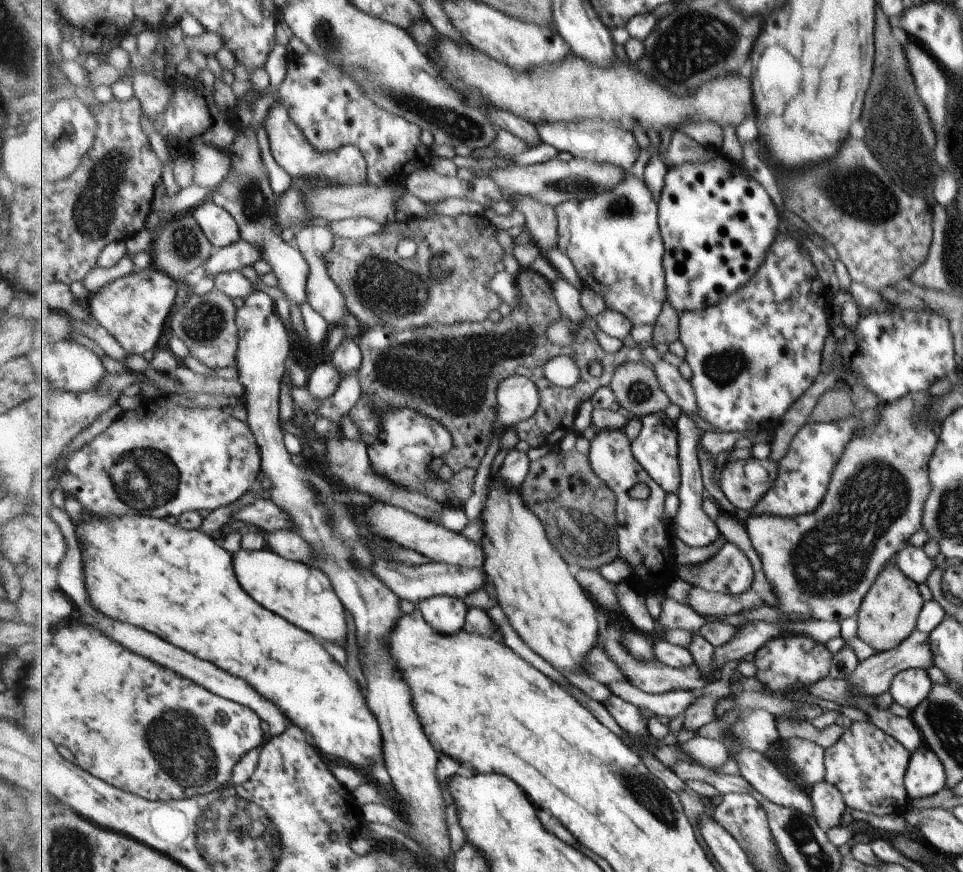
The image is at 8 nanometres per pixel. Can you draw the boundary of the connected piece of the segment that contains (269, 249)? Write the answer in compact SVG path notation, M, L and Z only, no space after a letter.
M251 127L243 129L243 134L235 138L235 142L229 146L228 150L232 158L231 170L229 170L229 176L221 182L219 190L213 191L217 193L213 200L237 220L243 240L265 250L264 260L271 262L271 268L279 278L278 288L283 291L283 296L292 303L305 304L309 264L303 258L297 244L294 241L285 242L281 236L283 227L277 218L277 195L271 188L268 172L261 160L261 150L259 150L255 131Z

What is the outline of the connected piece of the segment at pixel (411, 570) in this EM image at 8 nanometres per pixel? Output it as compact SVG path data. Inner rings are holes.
M378 558L375 560L373 572L379 575L379 578L403 600L409 600L412 603L419 604L427 598L439 595L449 595L455 598L464 598L476 590L484 590L487 580L487 572L484 568L462 567L456 564L447 564L446 562L431 561L425 566L407 566L407 564L397 564Z

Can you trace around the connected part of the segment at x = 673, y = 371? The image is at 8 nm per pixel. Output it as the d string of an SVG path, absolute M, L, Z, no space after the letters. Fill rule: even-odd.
M660 359L653 364L653 368L663 390L671 397L672 402L678 405L682 411L699 415L699 404L697 404L697 394L695 394L692 380L687 380L681 374L680 367L675 367Z

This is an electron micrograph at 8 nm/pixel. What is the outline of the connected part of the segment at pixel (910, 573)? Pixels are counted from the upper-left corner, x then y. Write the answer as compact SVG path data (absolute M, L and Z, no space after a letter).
M907 543L901 545L894 556L895 565L897 565L899 572L905 578L913 580L917 586L925 584L925 579L929 576L929 572L934 569L933 558L926 556L923 549L907 546Z

